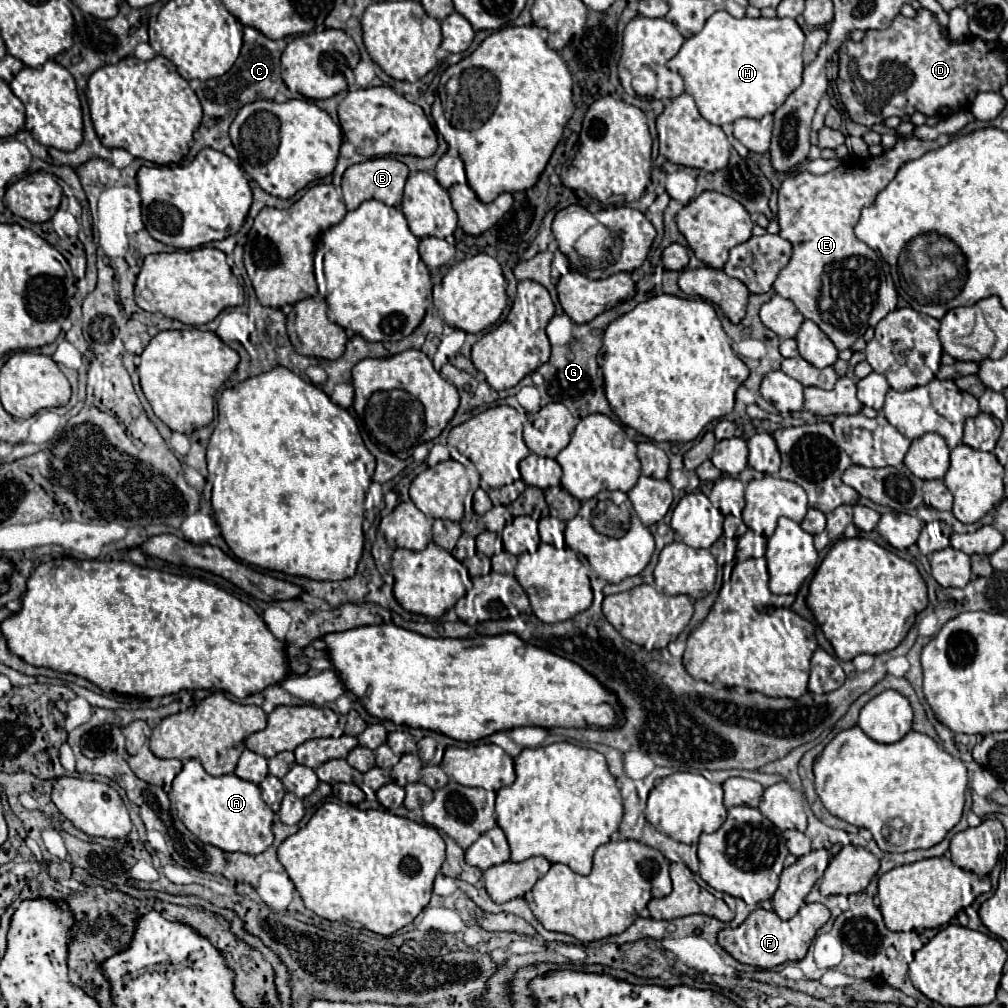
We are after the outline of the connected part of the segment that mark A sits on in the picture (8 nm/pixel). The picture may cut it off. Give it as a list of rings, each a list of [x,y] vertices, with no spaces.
[[[198,759],[184,763],[182,771],[172,782],[169,793],[172,805],[178,809],[182,823],[202,841],[222,851],[240,851],[258,855],[266,851],[272,841],[272,817],[274,811],[262,801],[260,787],[236,777],[234,773],[212,777],[204,771]]]

